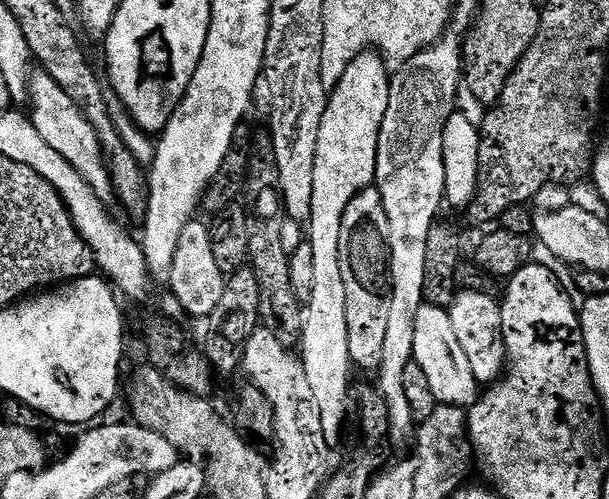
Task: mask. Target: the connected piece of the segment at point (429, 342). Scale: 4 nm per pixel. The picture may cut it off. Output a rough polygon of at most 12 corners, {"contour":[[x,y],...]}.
{"contour":[[446,308],[416,313],[413,363],[438,404],[480,395]]}

